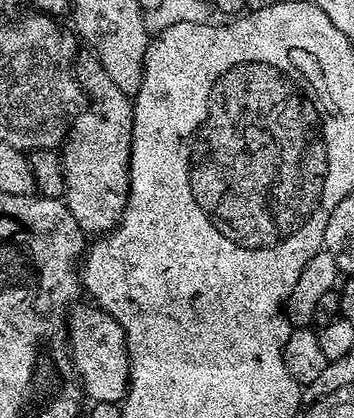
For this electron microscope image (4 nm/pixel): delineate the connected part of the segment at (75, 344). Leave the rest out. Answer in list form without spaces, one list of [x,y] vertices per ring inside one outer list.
[[[77,303],[68,315],[68,352],[80,387],[89,402],[123,402],[128,392],[128,344],[124,328],[95,303]]]

